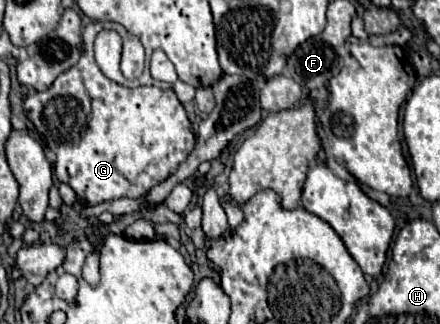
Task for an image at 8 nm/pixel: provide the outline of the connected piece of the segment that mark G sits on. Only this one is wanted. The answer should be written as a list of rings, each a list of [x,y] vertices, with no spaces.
[[[96,21],[84,27],[82,55],[78,63],[58,75],[46,91],[34,91],[24,99],[24,107],[32,123],[40,131],[46,145],[56,153],[54,169],[58,181],[64,181],[74,189],[80,207],[98,205],[122,197],[138,199],[146,195],[154,183],[164,181],[178,167],[178,163],[188,157],[196,143],[192,123],[174,91],[164,91],[158,87],[130,89],[102,75],[94,61],[94,39],[102,29],[108,29],[108,21]]]

